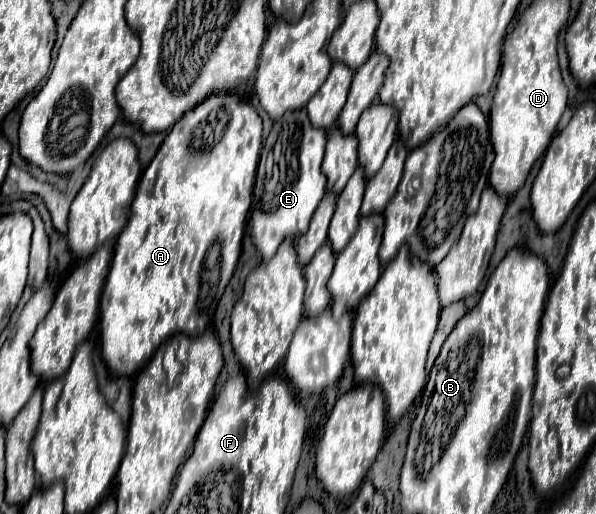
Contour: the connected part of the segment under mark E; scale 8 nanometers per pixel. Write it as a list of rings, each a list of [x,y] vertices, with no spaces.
[[[304,109],[286,113],[280,121],[276,121],[268,139],[264,141],[254,185],[258,215],[252,215],[250,219],[254,245],[258,247],[264,261],[274,257],[282,239],[306,233],[310,217],[326,191],[326,175],[320,169],[324,145],[326,131],[312,127]]]

